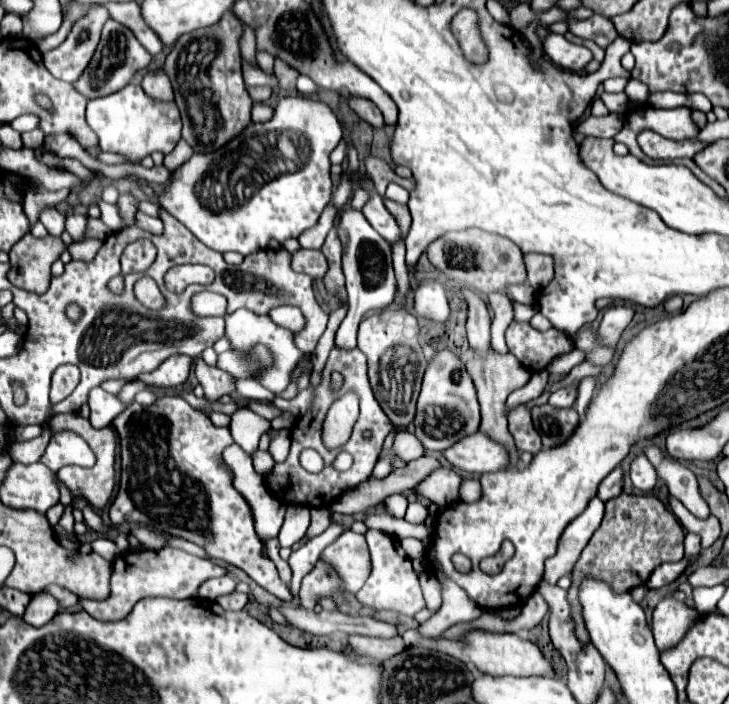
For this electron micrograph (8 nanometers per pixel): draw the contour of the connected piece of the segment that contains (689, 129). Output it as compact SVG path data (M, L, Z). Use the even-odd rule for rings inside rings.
M649 106L649 108L633 110L633 114L627 114L622 129L615 136L615 142L624 143L629 152L635 158L643 160L645 164L657 164L657 162L647 158L637 144L637 134L643 130L653 130L653 132L661 134L663 138L669 138L669 140L695 138L699 132L699 128L691 120L689 108L663 110L663 108Z

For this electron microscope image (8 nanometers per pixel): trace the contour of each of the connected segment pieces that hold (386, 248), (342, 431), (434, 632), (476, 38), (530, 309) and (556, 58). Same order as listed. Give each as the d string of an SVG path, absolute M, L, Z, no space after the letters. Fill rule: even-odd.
M343 210L339 236L343 242L343 274L345 274L345 288L349 296L349 312L337 330L335 346L349 350L349 348L355 348L357 326L361 318L369 310L375 310L375 308L383 310L393 304L397 282L395 282L393 262L391 262L391 244L371 228L371 224L365 220L361 212ZM375 278L381 278L381 280L375 280Z
M347 392L341 398L337 398L325 418L323 424L323 442L327 448L339 448L343 446L349 436L351 428L359 416L359 398L355 392Z
M435 566L435 570L442 586L443 606L429 620L419 624L417 630L419 630L419 634L423 638L437 638L447 628L451 628L453 624L469 622L469 620L475 620L475 618L479 618L483 614L483 608L473 604L469 600L469 596L455 582L443 576L440 566Z
M461 10L455 18L453 18L453 34L457 36L467 60L471 62L483 62L487 58L487 50L485 44L477 32L477 14L473 10Z
M513 302L513 312L515 312L515 316L513 316L513 320L515 322L527 322L533 314L537 314L537 306L523 306L523 304L517 304L517 302Z
M553 32L545 36L543 48L545 48L545 56L547 56L555 66L561 66L563 70L579 72L579 70L583 70L583 68L591 62L591 58L593 58L591 52L589 52L585 46L571 44L571 42L567 42L561 34L553 34Z

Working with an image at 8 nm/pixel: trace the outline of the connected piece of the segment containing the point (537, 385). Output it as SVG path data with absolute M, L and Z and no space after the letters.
M537 372L533 374L533 378L529 380L529 384L525 384L523 388L515 390L509 394L507 402L505 402L505 414L511 412L513 408L529 402L529 400L535 400L541 396L541 392L545 390L545 384L547 384L547 378L549 378L549 372Z

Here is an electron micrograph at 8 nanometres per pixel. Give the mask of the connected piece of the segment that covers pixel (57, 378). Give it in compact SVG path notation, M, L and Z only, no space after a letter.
M59 366L53 374L53 386L51 386L51 400L61 402L63 398L67 398L75 386L79 384L79 368L77 366Z

